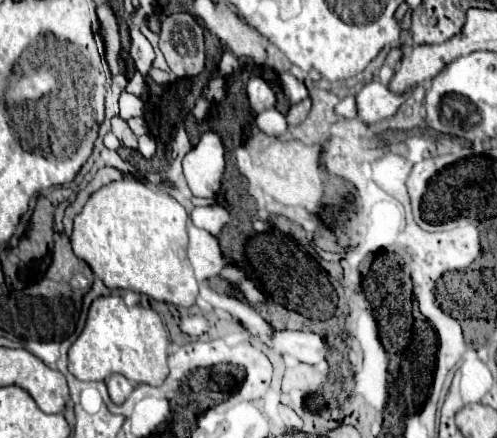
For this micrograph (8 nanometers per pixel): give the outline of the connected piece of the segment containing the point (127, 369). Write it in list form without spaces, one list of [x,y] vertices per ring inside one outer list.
[[[104,295],[104,297],[98,297],[92,301],[92,305],[88,309],[86,325],[84,325],[80,337],[68,349],[68,371],[74,377],[78,377],[80,381],[104,381],[112,373],[120,373],[126,379],[134,381],[136,385],[140,385],[140,383],[162,385],[164,379],[168,377],[166,357],[168,357],[168,331],[166,331],[162,319],[158,317],[158,313],[152,309],[140,307],[140,305],[126,307],[120,295]]]

